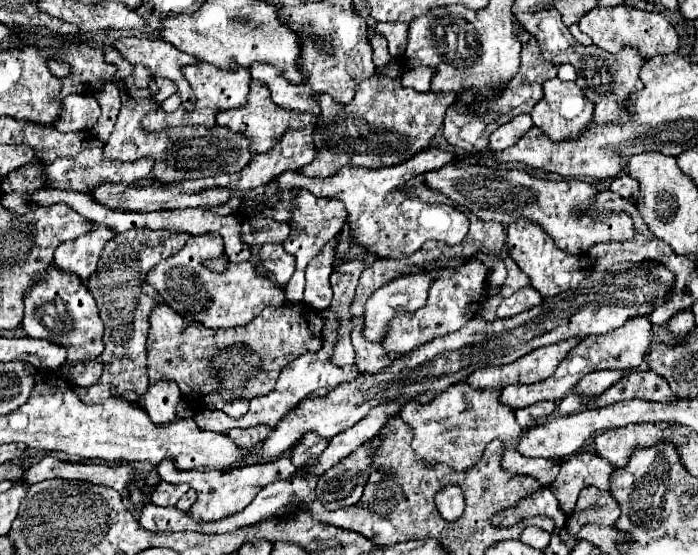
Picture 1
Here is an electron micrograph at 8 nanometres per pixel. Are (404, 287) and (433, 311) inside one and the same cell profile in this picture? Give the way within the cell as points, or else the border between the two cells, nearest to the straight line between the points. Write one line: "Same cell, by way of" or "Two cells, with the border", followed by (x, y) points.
Two cells, with the border (382, 343), (388, 335), (391, 321), (400, 312), (414, 313), (426, 305), (429, 289), (434, 283), (436, 276)

